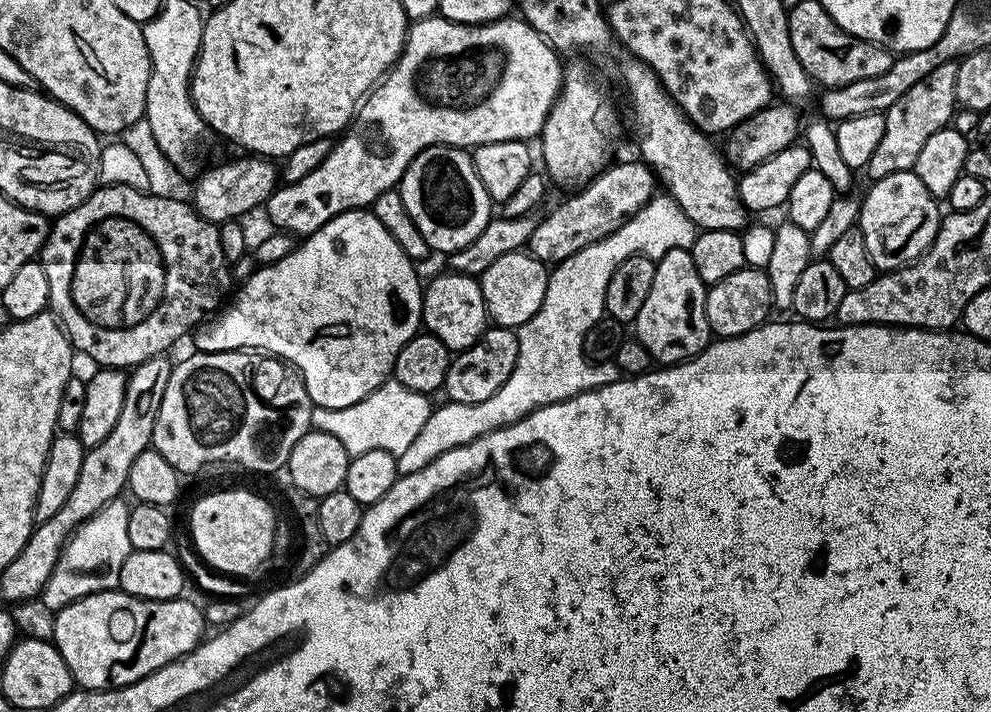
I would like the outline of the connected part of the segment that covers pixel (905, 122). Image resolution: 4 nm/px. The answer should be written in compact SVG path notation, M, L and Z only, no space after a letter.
M955 60L938 66L926 78L915 84L911 90L906 90L894 106L890 106L884 113L886 134L882 134L882 142L878 142L878 150L870 158L866 169L867 175L872 175L873 181L886 178L890 174L911 172L918 162L918 154L930 134L938 134L938 130L949 127L952 117L958 111L954 85L958 79L958 63Z

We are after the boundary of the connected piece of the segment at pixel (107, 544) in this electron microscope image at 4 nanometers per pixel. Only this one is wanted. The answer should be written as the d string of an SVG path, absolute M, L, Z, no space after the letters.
M123 499L111 500L102 511L82 522L68 539L54 566L54 574L50 574L50 582L46 582L38 597L52 612L62 611L70 602L78 602L78 598L119 589L122 562L133 552L126 530L129 505L124 503Z

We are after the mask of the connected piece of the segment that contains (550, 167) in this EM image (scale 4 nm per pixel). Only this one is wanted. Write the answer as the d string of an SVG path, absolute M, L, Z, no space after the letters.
M576 58L562 72L560 93L552 104L538 143L544 155L547 179L556 184L583 186L603 172L610 163L608 151L612 148L612 135L616 132L616 112L608 101L608 92L596 81L596 76Z

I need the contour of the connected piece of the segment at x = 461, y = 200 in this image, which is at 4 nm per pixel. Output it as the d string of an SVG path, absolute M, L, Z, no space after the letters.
M435 144L422 150L404 171L398 191L402 194L402 202L406 202L406 214L414 218L414 226L422 230L422 238L426 238L428 247L433 253L451 254L462 250L462 246L470 246L470 242L474 242L474 238L478 238L478 234L482 234L482 230L486 230L486 226L494 219L492 212L494 202L488 197L486 186L482 186L478 178L471 155L463 148L452 148L449 144Z

